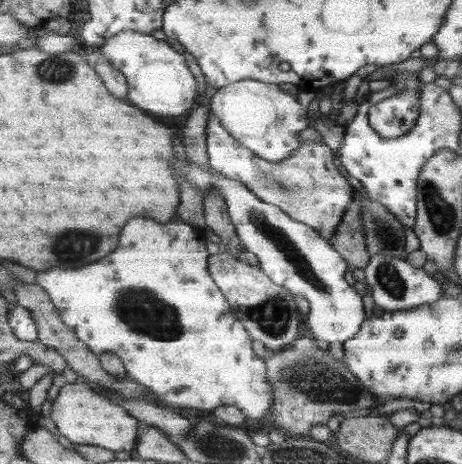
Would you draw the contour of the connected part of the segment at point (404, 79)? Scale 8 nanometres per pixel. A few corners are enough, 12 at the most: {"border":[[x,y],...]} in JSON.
{"border":[[415,72],[389,80],[401,93],[373,105],[380,137],[397,139],[419,116],[423,82]]}

